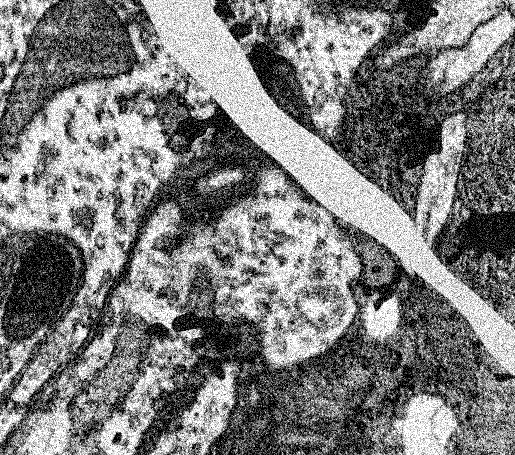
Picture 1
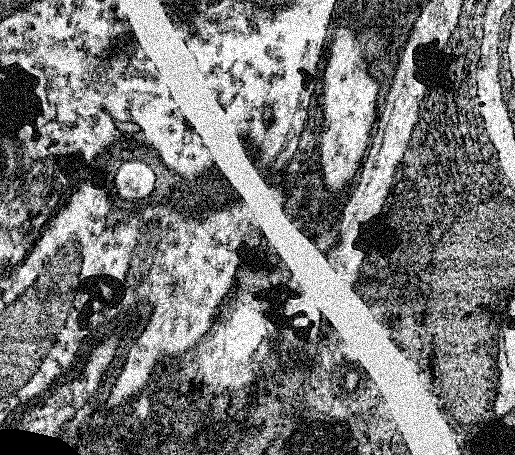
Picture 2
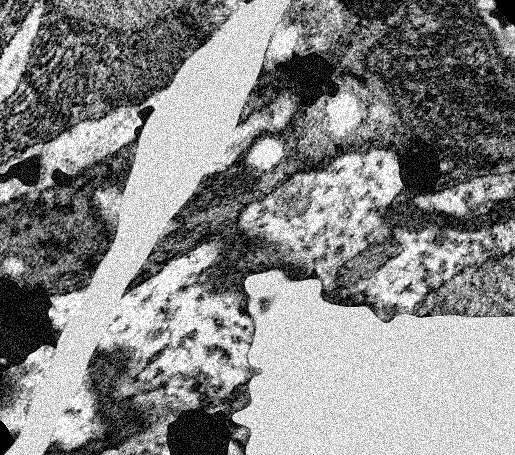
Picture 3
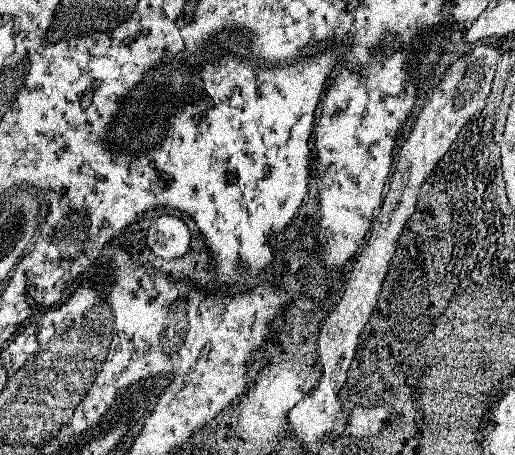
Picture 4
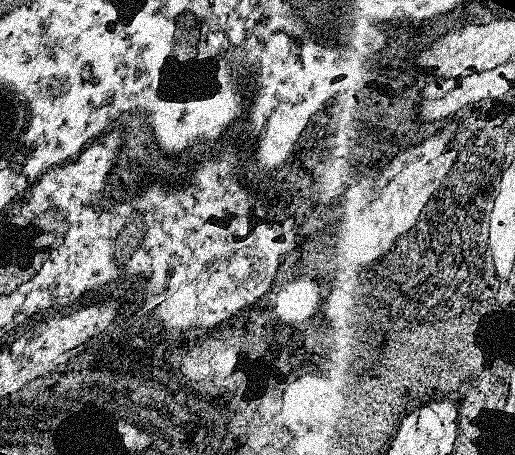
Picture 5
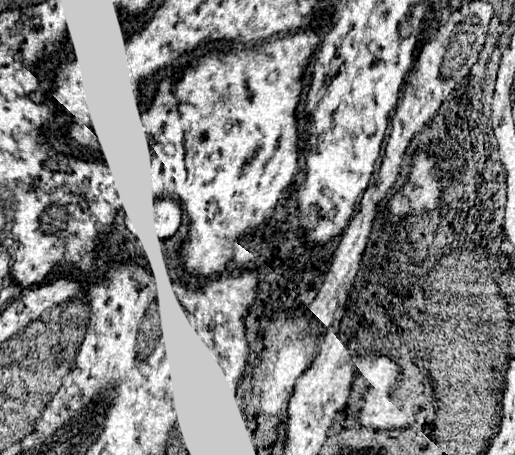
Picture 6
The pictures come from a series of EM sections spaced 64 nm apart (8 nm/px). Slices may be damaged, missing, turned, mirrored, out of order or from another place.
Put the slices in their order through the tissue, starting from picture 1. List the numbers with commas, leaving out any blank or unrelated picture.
1, 5, 3, 2, 4, 6

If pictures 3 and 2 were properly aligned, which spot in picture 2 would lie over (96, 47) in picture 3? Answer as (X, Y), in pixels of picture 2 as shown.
(453, 198)

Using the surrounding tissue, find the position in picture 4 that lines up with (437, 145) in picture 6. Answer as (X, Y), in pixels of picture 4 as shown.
(446, 177)

